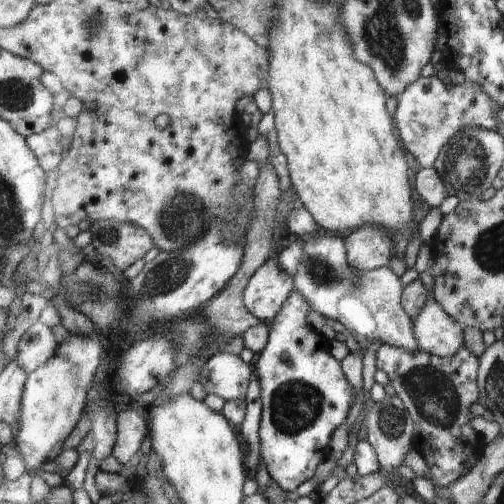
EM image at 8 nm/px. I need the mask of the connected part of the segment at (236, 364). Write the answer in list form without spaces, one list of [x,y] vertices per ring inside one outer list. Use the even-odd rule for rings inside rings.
[[[232,352],[213,356],[202,369],[199,382],[209,394],[217,394],[230,402],[242,400],[252,378],[252,365]]]

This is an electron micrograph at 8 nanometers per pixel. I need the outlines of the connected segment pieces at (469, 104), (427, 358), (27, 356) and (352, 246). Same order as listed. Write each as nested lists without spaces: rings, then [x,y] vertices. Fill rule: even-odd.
[[[436,75],[420,78],[408,84],[406,90],[396,96],[396,100],[394,116],[400,138],[404,140],[406,150],[412,154],[421,168],[433,166],[444,143],[458,130],[466,126],[480,126],[484,130],[494,130],[498,133],[500,128],[501,120],[495,116],[500,106],[480,86],[468,80],[462,84],[452,84]]]
[[[383,344],[376,351],[376,368],[388,374],[395,397],[402,401],[414,424],[412,448],[428,465],[428,472],[423,477],[431,480],[436,489],[453,483],[472,467],[486,446],[482,434],[470,424],[470,406],[480,394],[476,384],[479,358],[464,345],[454,356],[444,358]]]
[[[40,320],[21,338],[18,346],[20,364],[29,373],[34,372],[57,356],[60,345],[52,332],[52,327]]]
[[[380,226],[356,228],[344,239],[348,264],[362,272],[390,266],[392,244],[388,236],[390,232],[382,230]]]

